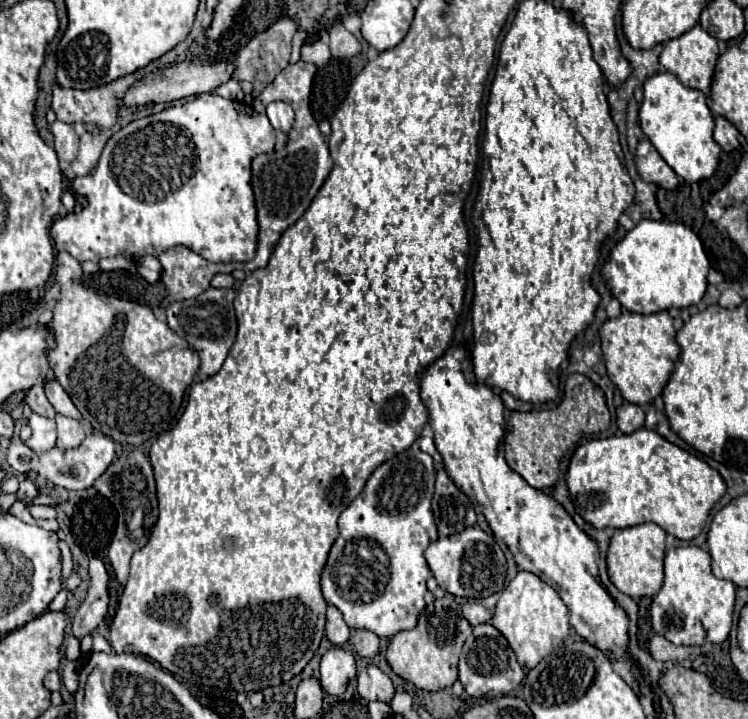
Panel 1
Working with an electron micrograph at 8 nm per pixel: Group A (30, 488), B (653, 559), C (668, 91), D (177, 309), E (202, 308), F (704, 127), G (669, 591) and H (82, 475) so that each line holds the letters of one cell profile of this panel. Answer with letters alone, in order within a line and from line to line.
A
B
C F
D E
G
H

